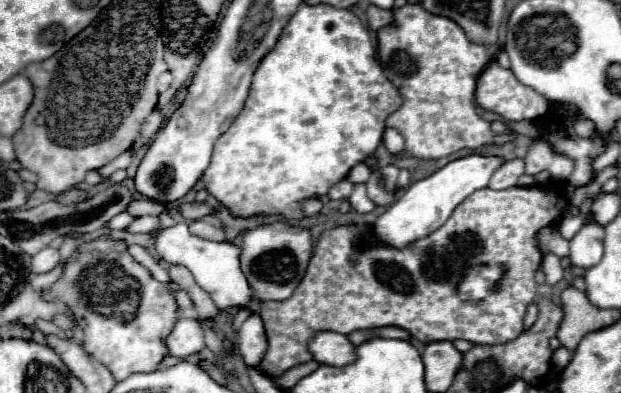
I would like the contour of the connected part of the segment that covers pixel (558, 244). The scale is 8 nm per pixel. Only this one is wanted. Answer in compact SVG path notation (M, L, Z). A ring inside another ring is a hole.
M545 227L541 235L537 235L537 243L541 243L541 253L555 253L557 257L567 257L569 255L569 241L561 237L557 227Z

